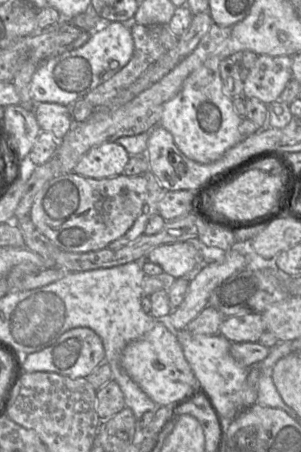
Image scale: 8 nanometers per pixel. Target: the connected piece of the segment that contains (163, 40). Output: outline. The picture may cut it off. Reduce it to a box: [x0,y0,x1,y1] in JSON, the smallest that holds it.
[84,22,178,109]

